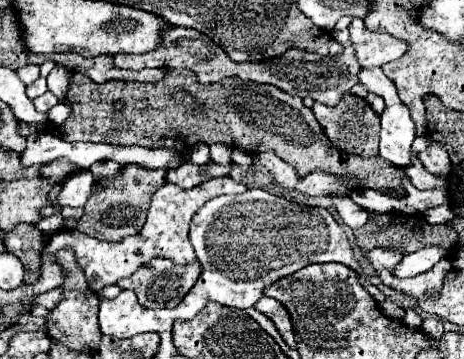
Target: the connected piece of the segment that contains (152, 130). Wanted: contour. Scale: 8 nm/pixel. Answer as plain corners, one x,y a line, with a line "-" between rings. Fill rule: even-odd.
173,68
161,82
141,84
141,82
123,82
109,80
103,84
93,82
89,76
81,72
71,74
71,86
63,100
71,106
71,114
63,126
51,130
63,140
77,142
105,142
105,144
139,144
139,146
167,146
181,152
181,144
187,148
195,144
225,144
231,148
245,150
251,156
273,150
281,160
291,164
299,176
321,170
339,176
359,176
365,180
367,188
389,188
405,194
401,186
401,176
405,170
387,164
381,156
361,158
345,152
337,152
337,148
327,140
323,128
315,120
311,108
303,104
299,96
291,96
275,86
247,82
239,78
223,78
215,84
199,84
195,74
185,68
-
183,86
191,92
201,104
203,112
193,112
187,106
175,106
167,98
167,94
175,88
-
113,102
125,102
125,110
121,114
113,112

